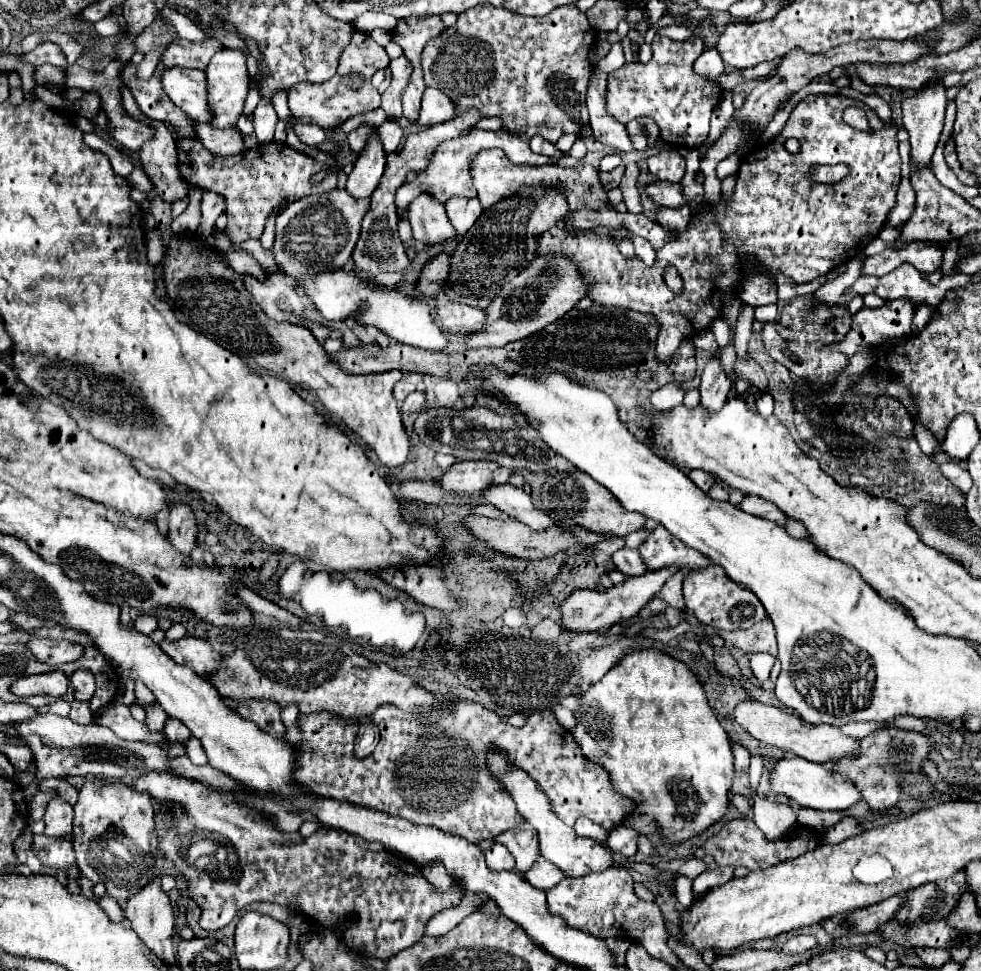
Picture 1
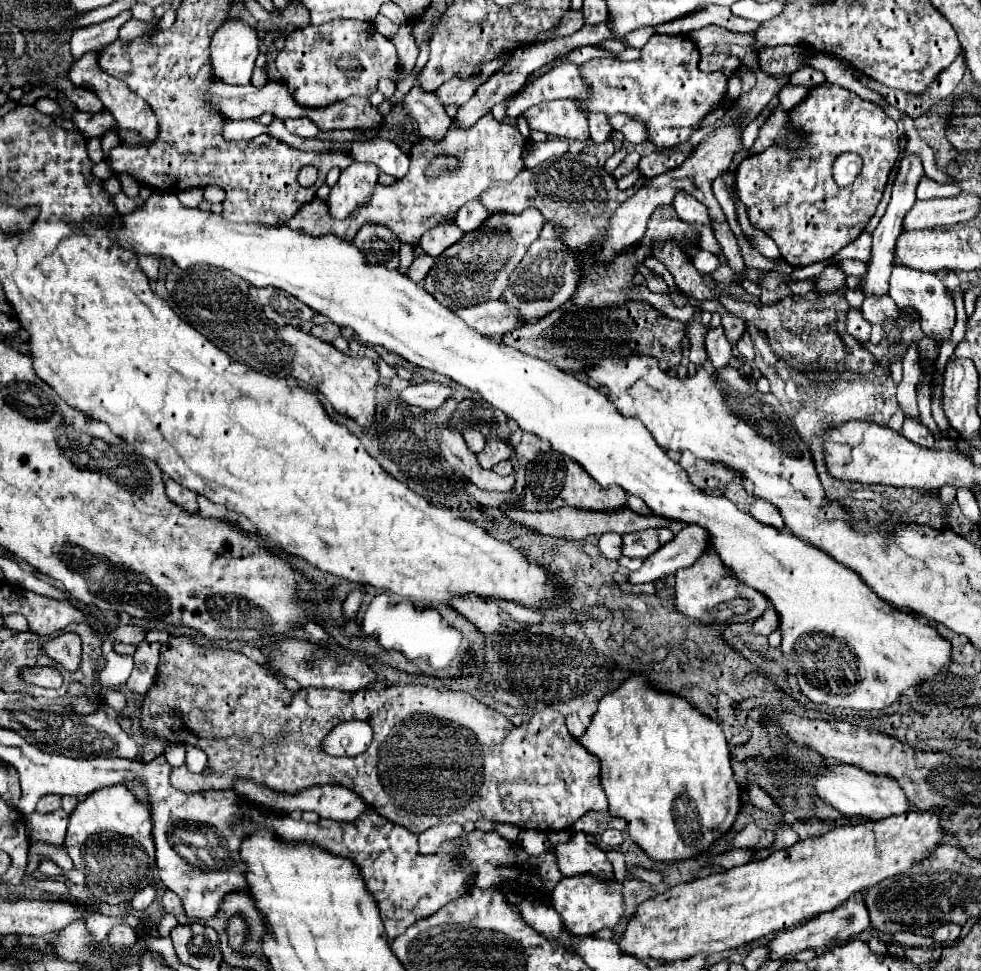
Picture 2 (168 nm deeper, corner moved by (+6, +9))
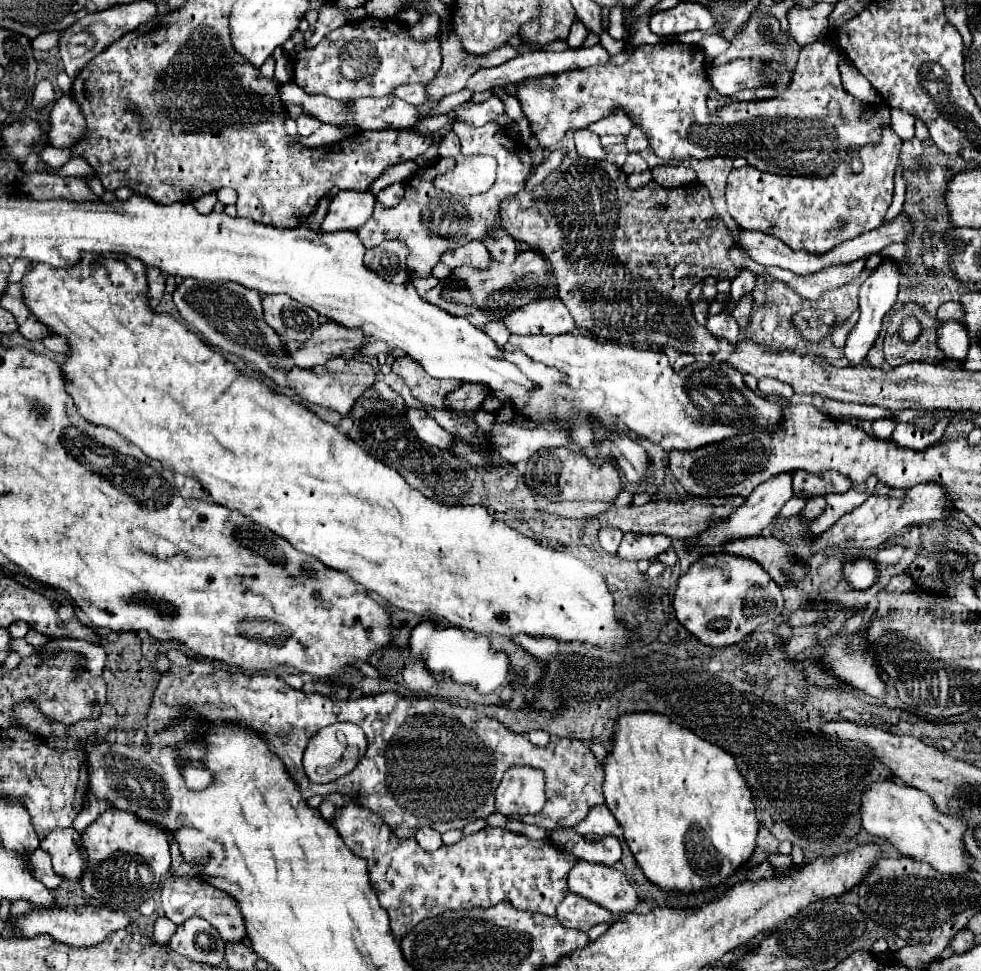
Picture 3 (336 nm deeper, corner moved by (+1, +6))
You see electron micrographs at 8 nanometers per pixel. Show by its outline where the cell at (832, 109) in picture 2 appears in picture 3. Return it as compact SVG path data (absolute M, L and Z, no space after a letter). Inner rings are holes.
M885 129L879 143L865 145L859 149L859 157L863 161L861 173L853 173L849 165L839 165L835 173L831 173L829 177L781 177L773 173L763 173L749 165L741 169L733 169L727 177L727 189L725 189L727 209L741 229L761 231L765 235L777 237L783 243L787 243L791 249L803 249L809 253L827 253L837 243L873 231L883 223L883 217L893 197L893 175L895 175L901 145L903 141L895 135L895 131ZM839 219L845 221L845 227L837 225Z

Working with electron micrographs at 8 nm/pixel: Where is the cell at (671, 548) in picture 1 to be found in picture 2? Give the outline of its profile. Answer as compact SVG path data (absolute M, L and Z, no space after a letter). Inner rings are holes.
M652 528L652 530L644 530L644 532L632 532L632 534L624 534L622 540L622 554L628 558L648 558L652 552L656 552L656 548L664 546L668 540L672 540L674 532L670 528Z

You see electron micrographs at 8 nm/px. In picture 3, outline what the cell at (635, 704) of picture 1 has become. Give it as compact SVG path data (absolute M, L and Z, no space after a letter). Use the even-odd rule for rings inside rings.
M631 713L617 721L615 743L605 763L603 795L609 811L623 827L623 837L635 861L645 877L663 891L693 895L719 887L749 861L757 847L759 821L755 817L753 793L739 775L735 759L689 729L671 723L665 715Z

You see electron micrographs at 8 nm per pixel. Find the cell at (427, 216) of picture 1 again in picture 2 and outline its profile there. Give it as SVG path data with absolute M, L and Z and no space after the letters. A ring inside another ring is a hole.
M438 224L420 238L420 248L428 256L440 256L446 248L456 244L462 238L462 234L464 232L456 224Z

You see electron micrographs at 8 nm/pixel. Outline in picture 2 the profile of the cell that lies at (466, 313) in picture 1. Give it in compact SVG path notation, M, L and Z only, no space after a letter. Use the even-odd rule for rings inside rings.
M488 300L470 308L458 308L456 314L470 328L486 336L502 336L518 326L516 310L500 300Z

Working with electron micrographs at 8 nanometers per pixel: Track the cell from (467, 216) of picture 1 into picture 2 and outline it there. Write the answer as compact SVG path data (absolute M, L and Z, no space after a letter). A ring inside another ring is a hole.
M476 200L472 204L466 204L462 208L462 212L456 212L456 224L458 228L462 228L464 232L470 232L474 228L478 228L486 218L490 216L490 212Z

